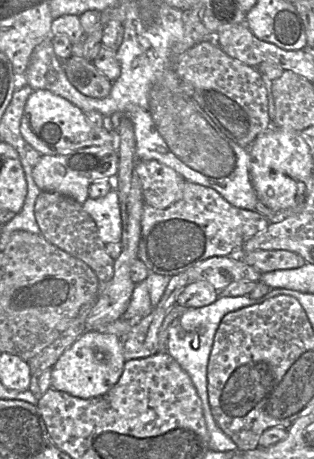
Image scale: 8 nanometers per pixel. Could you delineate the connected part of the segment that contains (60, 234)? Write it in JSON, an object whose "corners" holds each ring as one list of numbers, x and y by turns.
{"corners":[[42,191,35,203,35,216,42,235,58,247,85,261,99,280,99,295,105,290,114,274,114,259,107,253,99,236,97,225,83,205,58,192]]}

